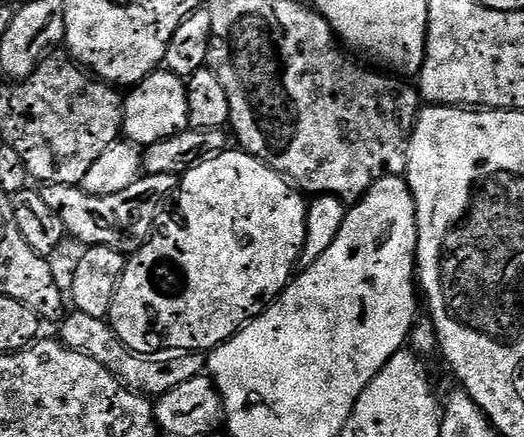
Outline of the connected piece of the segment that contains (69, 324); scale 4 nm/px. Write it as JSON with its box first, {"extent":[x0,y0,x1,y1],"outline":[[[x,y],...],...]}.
{"extent":[60,311,208,395],"outline":[[[70,311],[63,319],[60,340],[69,349],[80,351],[96,359],[96,363],[108,367],[108,371],[112,371],[127,389],[146,395],[161,395],[172,391],[172,387],[180,387],[180,383],[188,383],[188,379],[199,376],[208,365],[207,354],[196,349],[164,349],[157,355],[133,353],[114,334],[114,326],[109,320],[77,311]]]}

